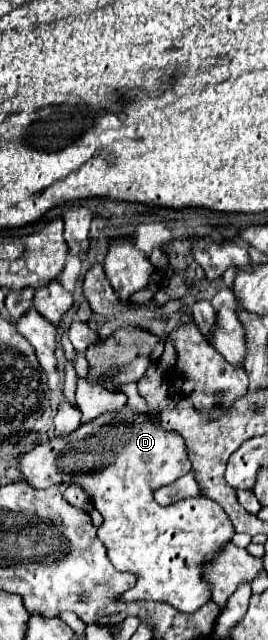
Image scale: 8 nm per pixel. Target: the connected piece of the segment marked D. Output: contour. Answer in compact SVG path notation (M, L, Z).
M104 413L104 415L100 415L100 417L96 417L96 419L88 421L88 423L82 423L82 425L80 425L76 431L72 431L72 433L58 435L58 437L54 437L54 439L46 439L46 437L42 435L36 443L32 443L32 447L30 447L26 453L20 453L20 455L18 455L18 461L16 461L16 463L18 463L18 471L24 475L24 481L26 481L28 485L36 487L36 489L46 489L46 487L50 487L50 485L60 485L60 483L66 483L66 485L72 485L72 483L74 483L74 485L80 485L80 487L84 489L84 493L88 495L88 499L92 501L92 505L100 511L100 515L102 515L102 519L104 519L104 523L102 523L100 529L98 529L98 539L104 543L112 565L114 565L118 571L132 571L132 573L138 575L138 583L136 583L130 591L126 591L126 593L122 595L126 603L128 603L128 601L162 601L162 603L168 603L168 605L176 607L178 611L186 611L186 613L188 613L188 611L196 611L198 607L202 607L202 605L210 599L210 587L206 587L206 583L202 583L202 573L200 573L202 559L214 557L214 555L220 551L220 547L222 547L226 541L232 539L234 529L230 527L230 519L228 519L228 515L222 511L222 507L220 507L218 503L214 503L214 501L202 497L202 495L198 495L198 497L186 497L186 499L180 499L180 501L176 501L176 503L172 503L172 505L166 505L166 507L162 507L162 505L158 505L158 503L154 501L154 495L152 495L154 489L164 487L164 485L170 485L172 481L180 479L182 475L186 475L186 473L190 471L190 461L188 461L188 451L186 451L184 439L182 439L176 431L164 429L162 423L160 423L160 415L154 415L154 413L136 415L136 413L132 413L132 419L130 419L130 421L116 421L116 413Z

